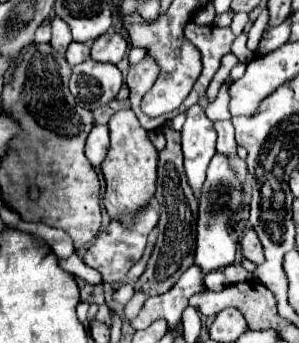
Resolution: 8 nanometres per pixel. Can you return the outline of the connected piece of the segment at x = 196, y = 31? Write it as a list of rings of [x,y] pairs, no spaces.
[[[187,22],[187,26],[185,26],[185,38],[201,50],[201,54],[203,54],[203,72],[201,72],[199,80],[195,82],[191,94],[187,96],[185,104],[181,105],[179,110],[173,112],[170,118],[187,110],[189,106],[197,104],[199,98],[205,96],[205,90],[207,90],[211,78],[215,76],[215,72],[221,66],[221,58],[231,52],[231,44],[235,40],[235,34],[231,32],[231,28],[199,26],[195,22]]]

